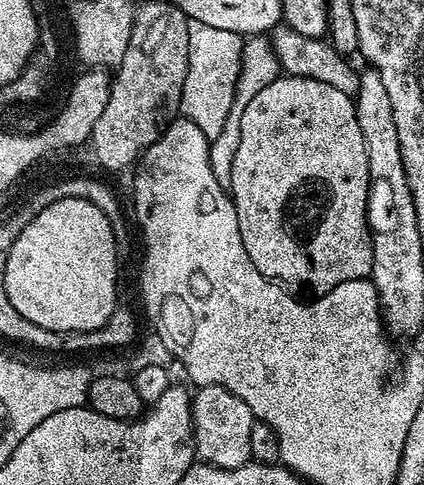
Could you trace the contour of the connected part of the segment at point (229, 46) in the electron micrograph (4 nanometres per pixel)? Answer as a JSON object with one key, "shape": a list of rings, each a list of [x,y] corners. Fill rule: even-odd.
{"shape":[[[189,19],[187,23],[187,46],[188,58],[192,61],[192,67],[202,71],[208,67],[208,73],[212,69],[212,75],[208,75],[208,85],[212,83],[212,89],[198,91],[202,97],[198,105],[194,105],[194,123],[203,131],[203,135],[210,141],[214,140],[225,127],[226,117],[229,116],[233,107],[233,97],[236,94],[236,83],[241,67],[241,51],[244,48],[243,36],[234,33],[232,30],[215,28],[212,25],[203,24],[197,19]]]}

